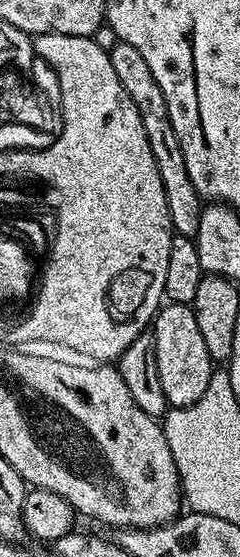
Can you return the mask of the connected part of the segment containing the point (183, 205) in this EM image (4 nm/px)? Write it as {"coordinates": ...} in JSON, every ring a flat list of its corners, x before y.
{"coordinates":[[120,41,116,49,109,53,112,70,116,72,120,85,124,85,124,93,132,97,132,105,136,105,136,113,140,113,140,121,148,137,152,157,156,157,156,169,160,169,160,181,164,185,164,197,168,201,171,228,179,235,192,237,196,229,200,229,200,213,204,201,196,193,192,177,188,177,188,169,184,166,184,153,180,153,180,141,176,141,176,129,172,129,172,117,168,117,168,105,164,105,164,93,160,93,160,85,156,85,152,69,148,69,144,56,133,45]]}

